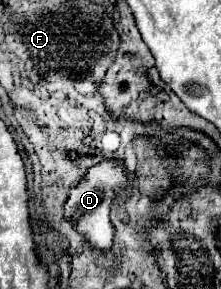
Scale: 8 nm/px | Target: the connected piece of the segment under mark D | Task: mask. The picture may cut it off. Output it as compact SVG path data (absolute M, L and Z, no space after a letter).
M109 157L103 159L97 165L91 165L81 179L69 189L69 197L65 201L65 219L69 219L75 227L75 231L93 247L99 251L109 251L115 243L115 227L111 221L111 207L115 203L117 193L131 187L131 183L139 183L139 173L129 171L125 161Z

